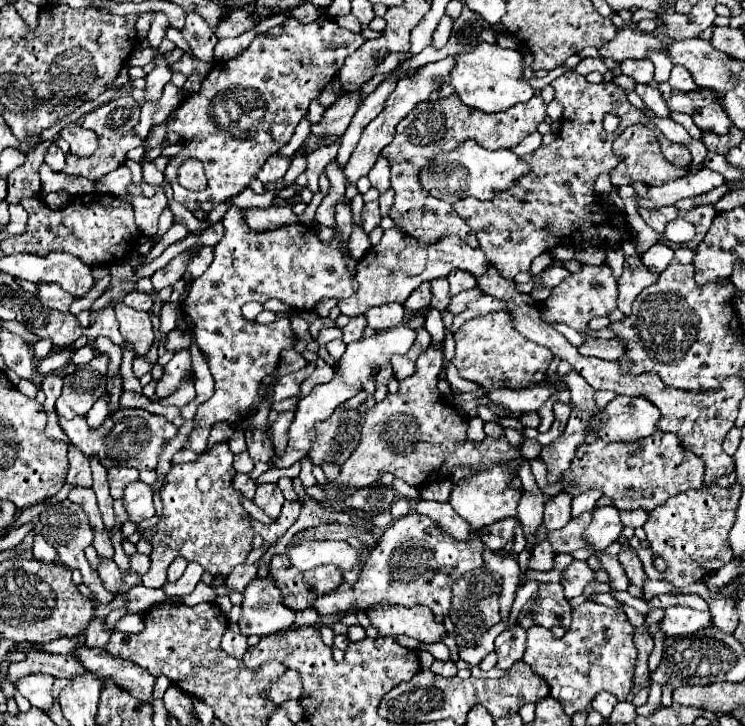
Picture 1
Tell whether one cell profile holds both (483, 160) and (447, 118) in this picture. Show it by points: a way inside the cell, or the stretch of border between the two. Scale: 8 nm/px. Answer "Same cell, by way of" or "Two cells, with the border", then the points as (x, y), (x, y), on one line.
Two cells, with the border (431, 160), (434, 154), (456, 151), (460, 144), (466, 143), (469, 139), (474, 139), (481, 147), (488, 150), (513, 150)

